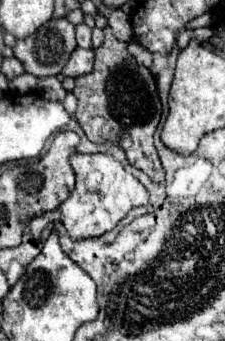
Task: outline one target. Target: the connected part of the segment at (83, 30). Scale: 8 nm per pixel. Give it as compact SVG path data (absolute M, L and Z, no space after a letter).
M85 23L77 25L77 45L83 49L91 47L91 29Z

